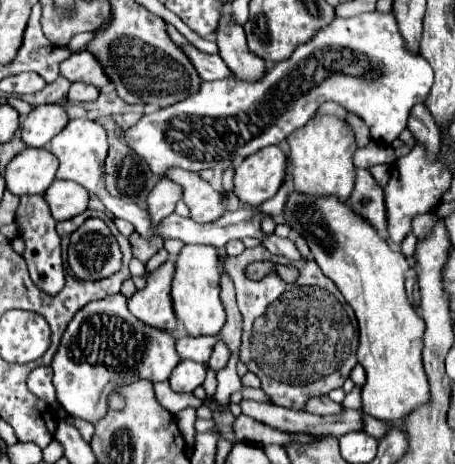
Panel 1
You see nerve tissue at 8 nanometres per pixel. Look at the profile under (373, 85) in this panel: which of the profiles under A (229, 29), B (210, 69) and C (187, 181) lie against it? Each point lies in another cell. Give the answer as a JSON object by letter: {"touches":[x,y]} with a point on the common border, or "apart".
{"A":{"touches":[255,80]},"B":{"touches":[219,78]},"C":{"touches":[181,168]}}

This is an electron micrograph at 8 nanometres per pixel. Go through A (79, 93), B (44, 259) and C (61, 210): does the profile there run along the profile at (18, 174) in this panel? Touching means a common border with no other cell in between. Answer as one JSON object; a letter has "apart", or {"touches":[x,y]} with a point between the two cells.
{"A":"apart","B":{"touches":[31,195]},"C":{"touches":[49,186]}}

